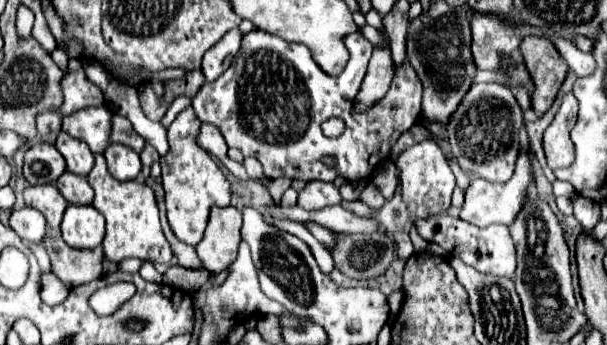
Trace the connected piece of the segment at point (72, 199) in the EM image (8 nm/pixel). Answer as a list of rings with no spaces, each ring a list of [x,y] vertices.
[[[66,172],[58,182],[56,182],[60,194],[70,202],[70,204],[92,204],[94,190],[88,184],[86,176],[78,176],[72,172]]]

